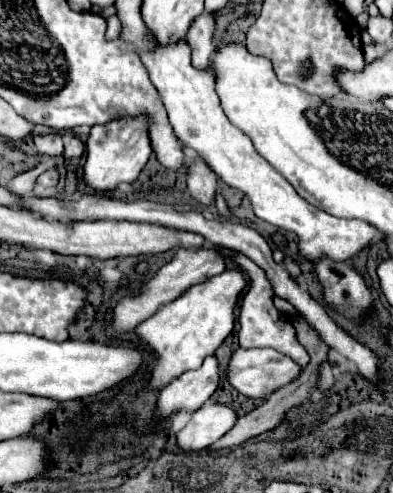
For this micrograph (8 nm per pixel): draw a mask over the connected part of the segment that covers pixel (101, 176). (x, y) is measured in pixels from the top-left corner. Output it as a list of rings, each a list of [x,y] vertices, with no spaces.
[[[144,118],[118,120],[102,126],[94,126],[86,140],[86,164],[84,184],[92,194],[106,194],[118,188],[118,184],[132,184],[152,154],[148,140],[148,122]]]

